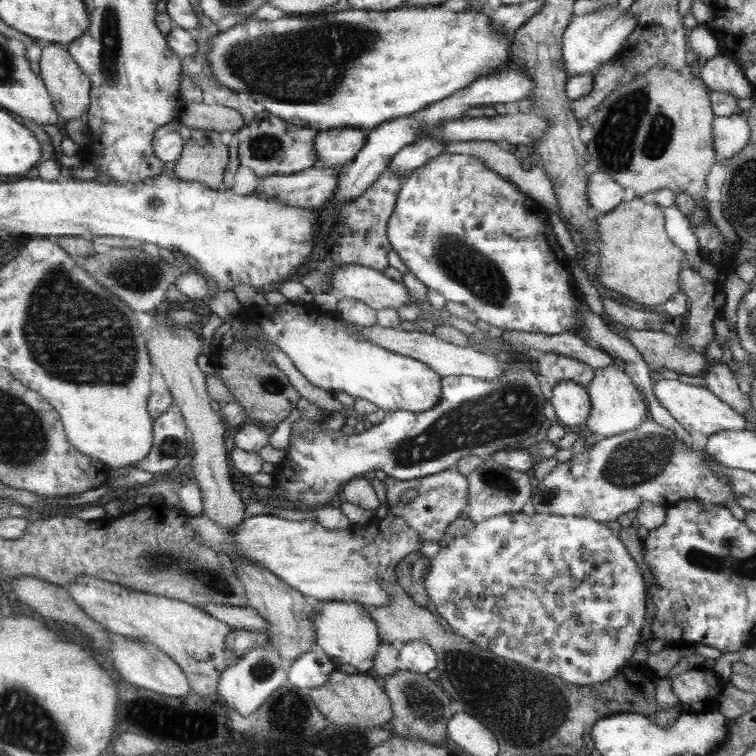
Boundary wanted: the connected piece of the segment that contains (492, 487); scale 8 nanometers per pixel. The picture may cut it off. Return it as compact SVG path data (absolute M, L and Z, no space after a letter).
M489 458L472 474L467 476L469 482L468 506L466 508L470 520L475 523L499 514L517 513L531 498L535 482L532 473L521 473Z

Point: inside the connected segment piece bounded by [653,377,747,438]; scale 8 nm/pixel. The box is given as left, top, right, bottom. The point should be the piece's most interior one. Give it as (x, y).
(700, 412)

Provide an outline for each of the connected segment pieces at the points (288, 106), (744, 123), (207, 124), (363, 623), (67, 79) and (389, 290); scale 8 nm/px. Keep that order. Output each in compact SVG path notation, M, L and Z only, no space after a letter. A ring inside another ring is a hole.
M426 5L426 8L400 7L400 9L396 8L387 11L346 8L344 11L335 12L332 10L332 14L312 16L312 18L296 18L295 16L281 17L272 21L261 19L248 20L248 22L235 25L224 32L219 31L216 36L210 38L210 42L208 63L210 63L214 79L220 85L230 87L230 90L237 93L243 93L250 103L253 101L262 103L266 111L278 118L285 119L286 122L294 123L297 127L306 126L317 131L342 127L356 127L362 130L367 128L374 129L385 122L393 121L400 117L413 116L414 113L428 108L429 105L435 102L444 101L445 98L452 96L457 90L465 89L466 86L472 85L478 77L496 74L498 70L502 69L502 66L506 66L506 62L509 62L509 51L513 45L512 37L494 30L490 16L478 13L478 11L464 10L452 12L452 10L440 8L440 5Z
M736 114L729 117L718 117L714 121L714 134L718 135L718 153L724 155L724 160L726 160L737 155L746 146L746 143L750 140L751 130L747 119L740 114Z
M203 102L187 103L186 109L182 109L179 122L190 129L212 129L219 133L228 130L233 134L237 134L244 126L244 119L237 109Z
M314 601L314 626L317 627L317 641L322 651L340 663L354 666L357 672L367 672L373 668L381 635L377 622L366 606L354 601Z
M58 44L46 46L42 50L41 59L36 66L41 72L48 95L52 99L54 111L58 113L58 123L60 121L60 124L64 124L65 121L84 117L88 113L92 100L92 80L81 69L81 66L78 66L66 46Z
M350 264L346 267L335 267L328 270L328 273L332 274L332 285L328 291L338 289L346 298L359 300L377 312L386 308L398 310L411 304L408 290L403 283L395 282L392 278L388 278L372 268Z

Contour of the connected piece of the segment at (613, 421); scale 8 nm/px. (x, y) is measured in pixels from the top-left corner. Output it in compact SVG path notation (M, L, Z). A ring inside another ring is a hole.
M618 363L606 366L606 368L598 368L587 391L592 400L593 410L585 426L595 436L603 439L629 432L629 430L637 429L638 426L645 424L646 418L648 418L647 404L642 402L643 396L636 392L632 378L626 374L624 368L618 368Z

